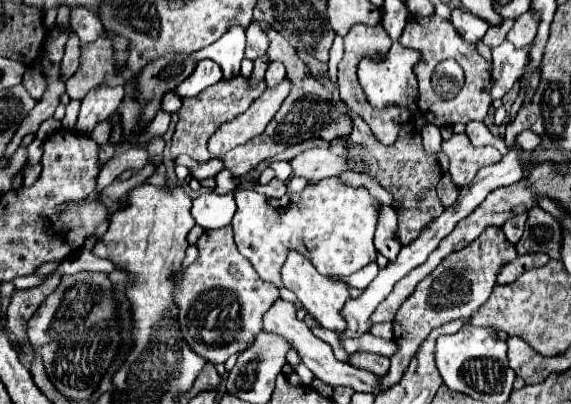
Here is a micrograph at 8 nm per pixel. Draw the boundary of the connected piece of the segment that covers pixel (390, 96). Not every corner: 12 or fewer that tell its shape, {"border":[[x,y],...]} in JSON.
{"border":[[390,30],[386,59],[362,59],[358,79],[368,101],[382,109],[416,109],[412,67],[420,53],[406,49]]}

